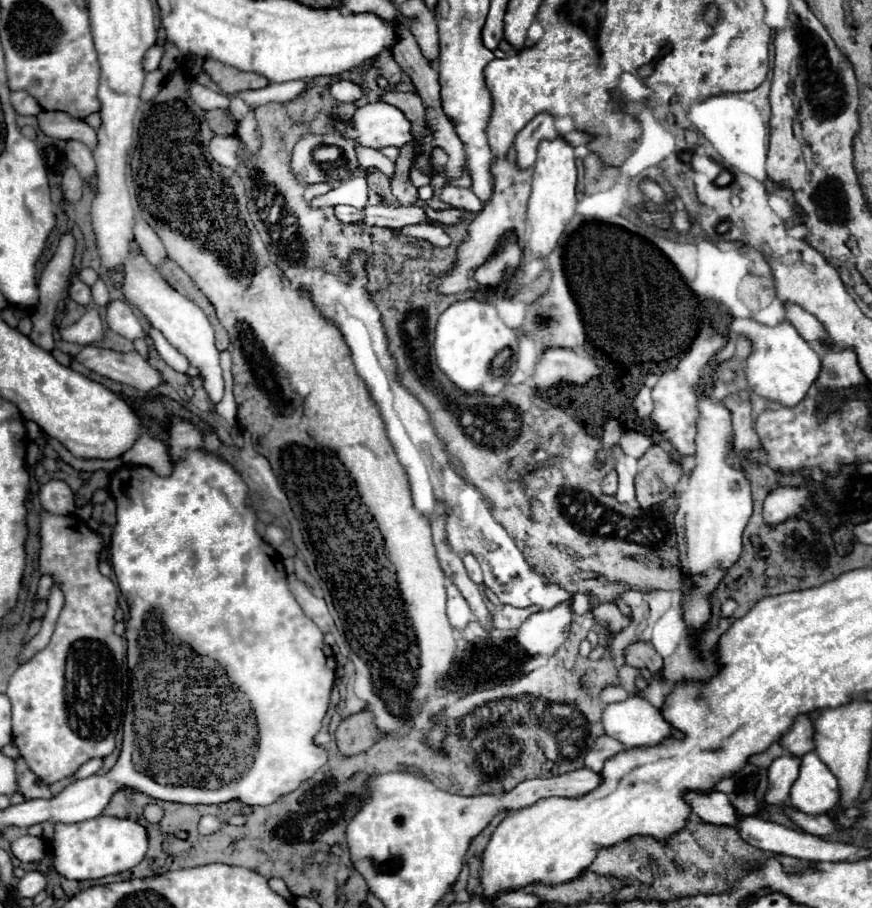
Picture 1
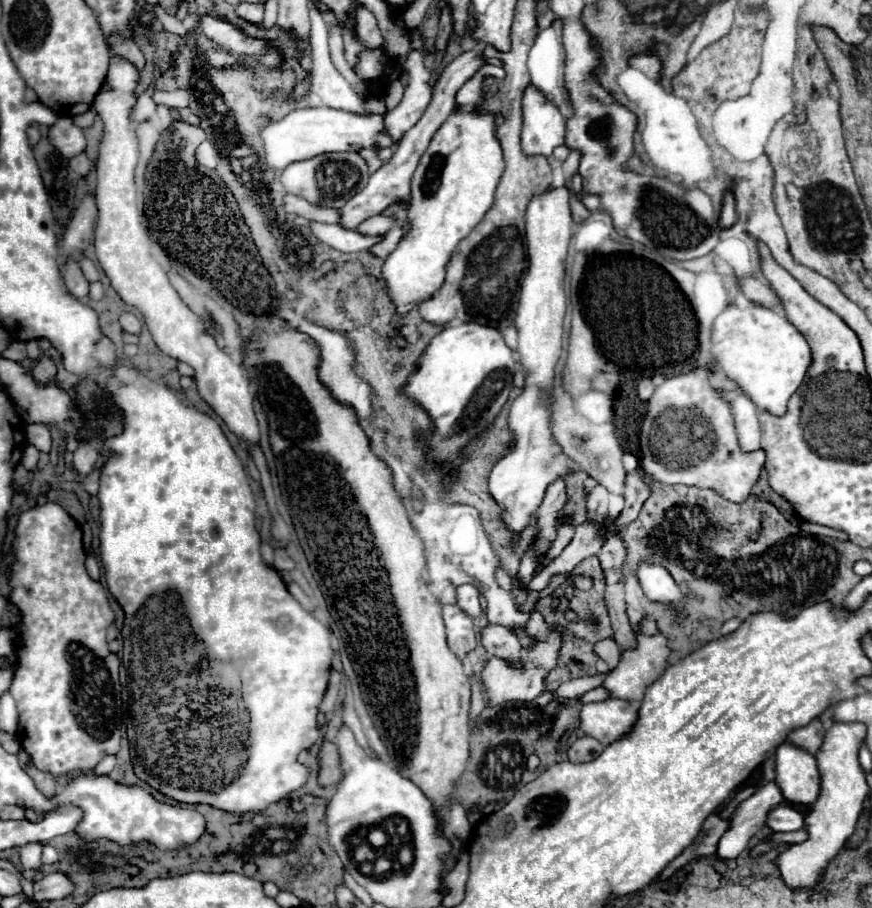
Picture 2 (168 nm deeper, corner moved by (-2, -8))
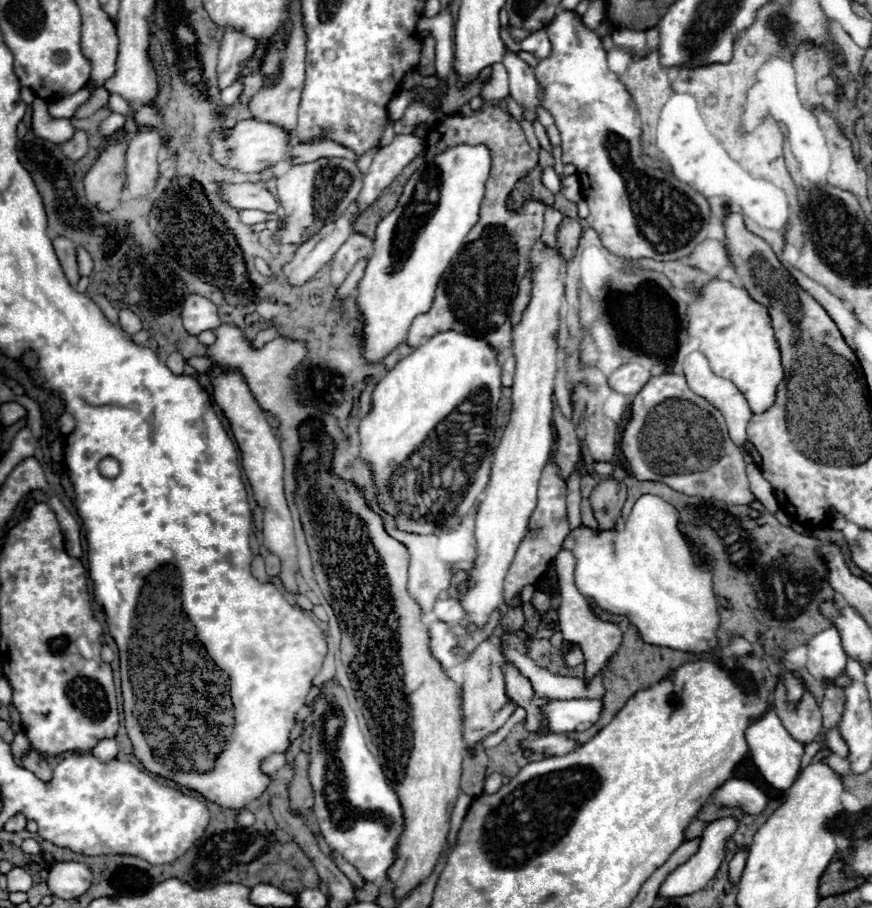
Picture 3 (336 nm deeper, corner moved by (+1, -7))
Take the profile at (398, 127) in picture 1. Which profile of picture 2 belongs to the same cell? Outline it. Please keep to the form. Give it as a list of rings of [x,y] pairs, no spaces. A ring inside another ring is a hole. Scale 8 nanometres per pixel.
[[[297,108],[291,110],[283,120],[271,122],[261,132],[265,148],[265,164],[273,170],[283,170],[291,162],[309,160],[327,152],[357,152],[379,144],[381,148],[391,146],[391,138],[383,132],[383,116],[377,114],[351,114],[335,108]]]

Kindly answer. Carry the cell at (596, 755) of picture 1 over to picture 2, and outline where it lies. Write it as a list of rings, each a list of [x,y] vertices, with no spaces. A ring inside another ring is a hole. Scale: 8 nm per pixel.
[[[583,736],[573,742],[573,746],[567,750],[567,756],[571,762],[591,762],[603,752],[603,744],[591,736]]]

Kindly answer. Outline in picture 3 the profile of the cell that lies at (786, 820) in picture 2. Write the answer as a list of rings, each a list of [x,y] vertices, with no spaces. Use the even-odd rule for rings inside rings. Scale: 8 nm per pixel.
[[[728,779],[712,795],[712,803],[722,807],[740,807],[746,815],[762,815],[768,807],[768,795],[744,779]]]

